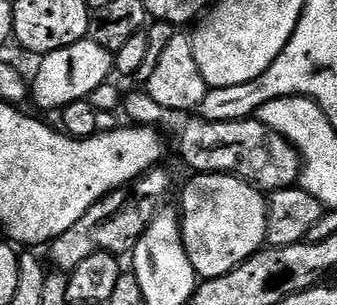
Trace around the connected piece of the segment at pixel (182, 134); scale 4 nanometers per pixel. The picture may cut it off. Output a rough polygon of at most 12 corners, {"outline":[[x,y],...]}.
{"outline":[[147,90],[125,120],[167,133],[193,172],[265,193],[297,186],[300,156],[255,117],[206,121]]}

